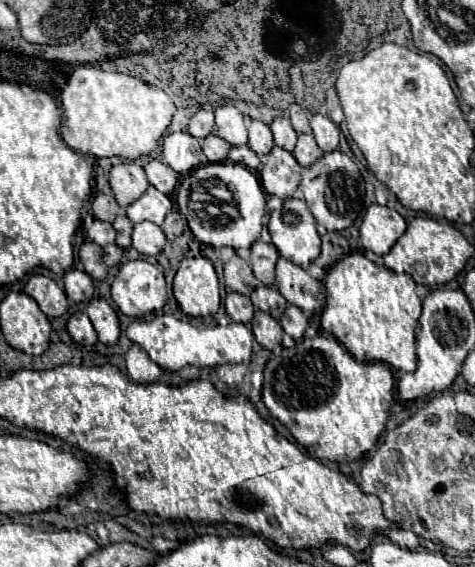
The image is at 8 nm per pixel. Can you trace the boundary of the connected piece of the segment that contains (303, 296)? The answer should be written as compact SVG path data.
M280 259L276 263L276 285L278 291L286 297L290 305L300 307L302 311L320 311L326 303L324 285L310 277L302 267Z

